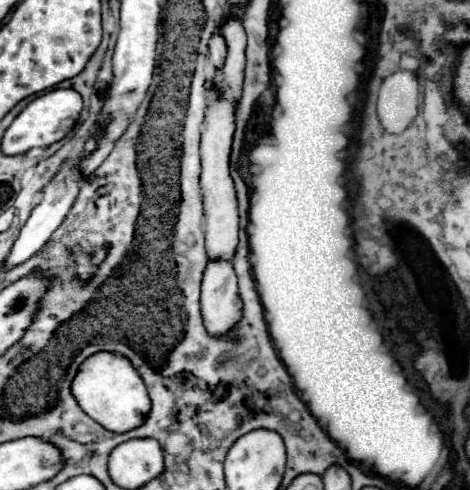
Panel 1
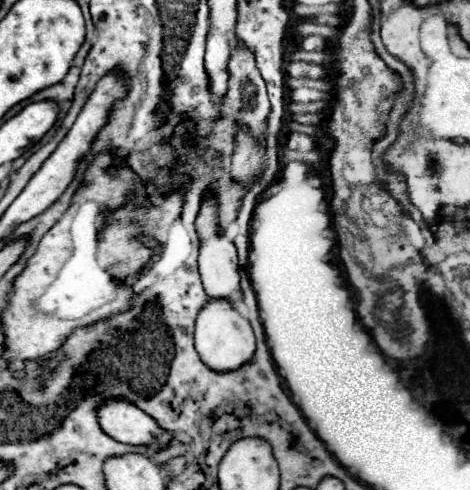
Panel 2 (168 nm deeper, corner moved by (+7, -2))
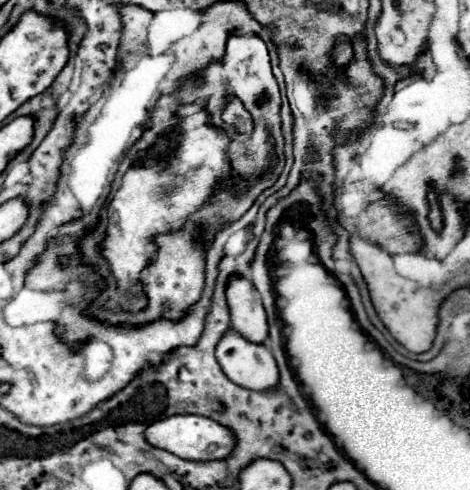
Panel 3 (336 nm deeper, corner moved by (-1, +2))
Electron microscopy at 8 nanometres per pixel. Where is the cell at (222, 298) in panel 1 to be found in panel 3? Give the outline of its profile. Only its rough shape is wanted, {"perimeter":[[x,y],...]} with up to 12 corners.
{"perimeter":[[232,327],[216,361],[240,387],[268,391],[278,367],[266,345]]}

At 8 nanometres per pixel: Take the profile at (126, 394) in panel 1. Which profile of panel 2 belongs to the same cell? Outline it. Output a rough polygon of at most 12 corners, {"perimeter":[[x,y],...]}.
{"perimeter":[[126,399],[98,411],[120,443],[166,449],[172,441],[150,415]]}

